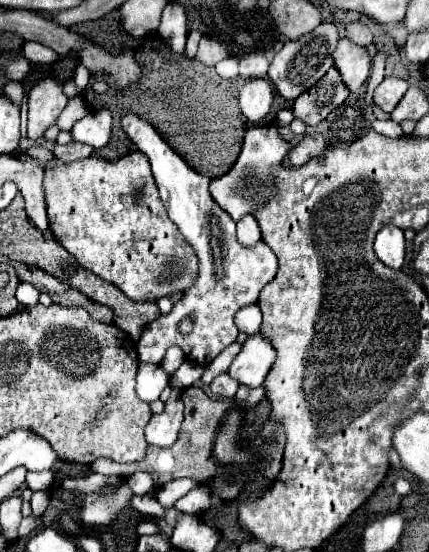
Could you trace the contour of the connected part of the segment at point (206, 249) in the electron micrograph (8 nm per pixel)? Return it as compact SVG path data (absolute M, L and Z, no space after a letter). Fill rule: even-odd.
M127 112L121 114L121 130L137 146L137 150L141 150L149 158L163 206L167 208L171 222L197 252L201 264L197 284L185 290L183 298L173 306L169 314L161 314L145 328L137 346L139 360L159 364L165 356L165 350L175 344L183 348L185 356L195 364L209 364L223 348L235 342L239 330L233 324L233 318L241 306L253 304L263 286L273 280L277 272L277 258L265 242L259 242L251 248L243 248L237 242L233 218L229 218L229 214L223 212L213 196L209 196L211 180L189 168L189 164L185 164L185 160L181 160L181 156L177 156L177 152L173 152L173 148L169 148L165 140L161 140L161 134L151 128L149 122ZM185 316L191 316L195 320L195 326L187 336L181 336L177 332L177 324L179 318Z

